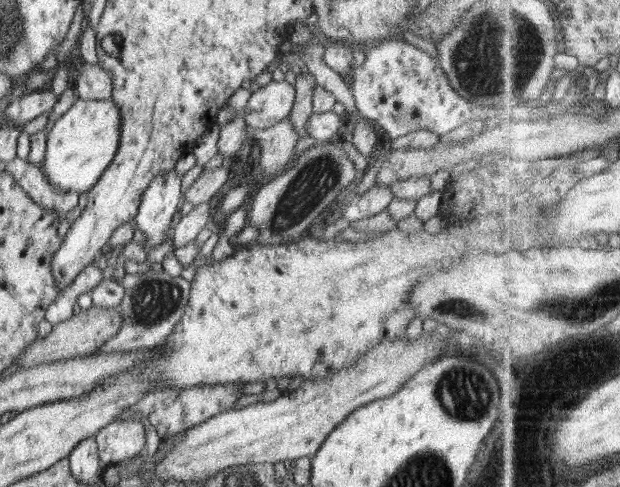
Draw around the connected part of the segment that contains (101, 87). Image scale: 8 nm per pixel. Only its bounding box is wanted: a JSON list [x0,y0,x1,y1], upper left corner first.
[75,64,112,101]

